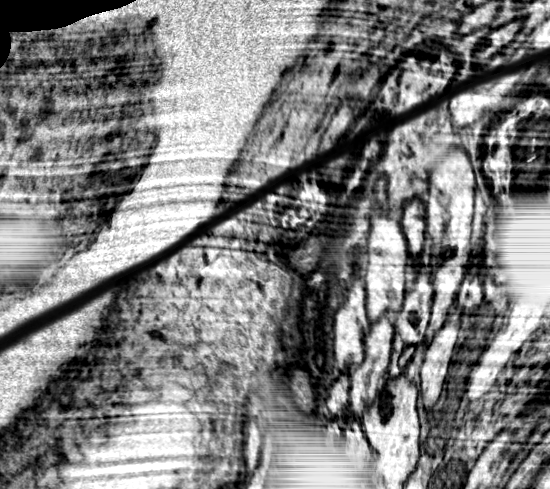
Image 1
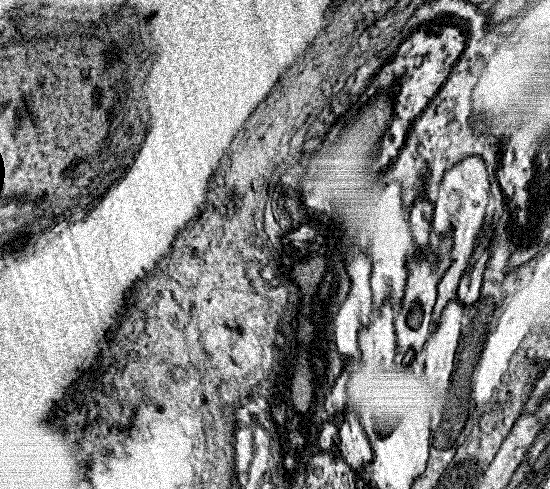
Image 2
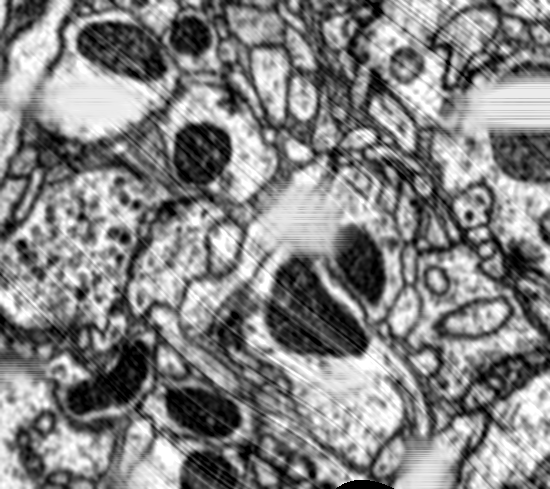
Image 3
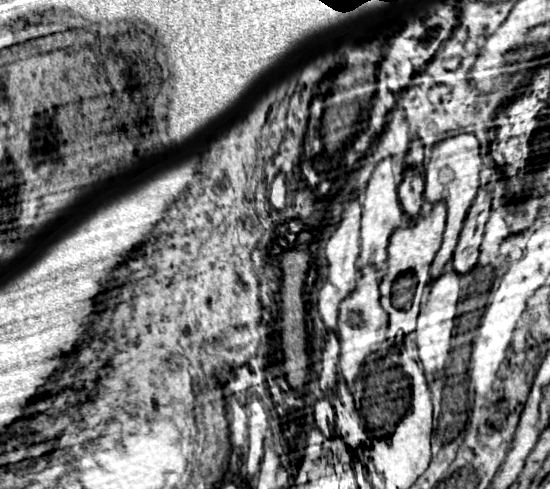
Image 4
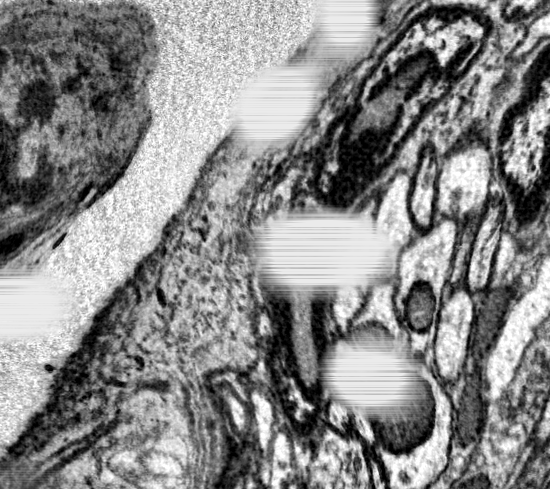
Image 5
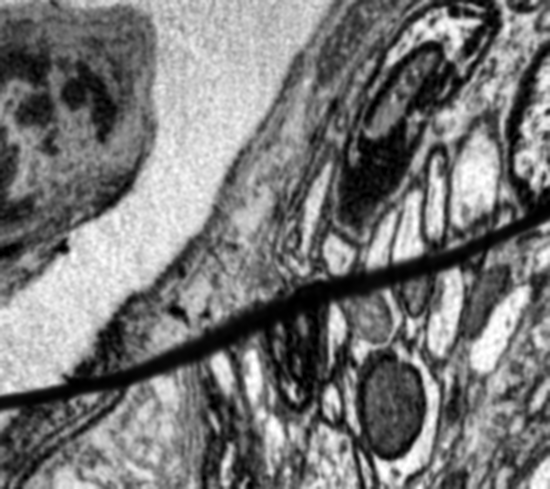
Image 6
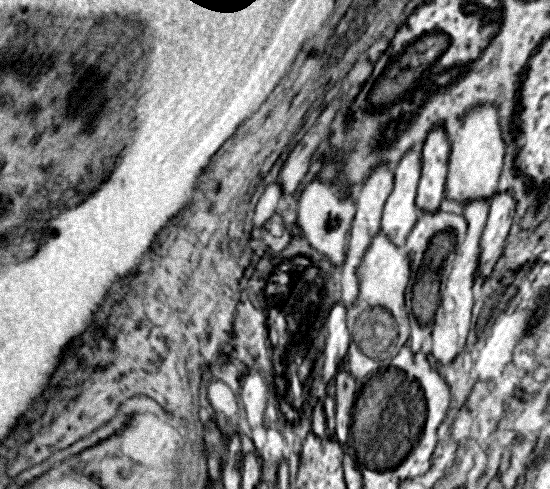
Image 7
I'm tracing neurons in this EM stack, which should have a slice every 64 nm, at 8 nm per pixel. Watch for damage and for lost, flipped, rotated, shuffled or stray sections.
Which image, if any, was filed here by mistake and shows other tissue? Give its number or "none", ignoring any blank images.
3

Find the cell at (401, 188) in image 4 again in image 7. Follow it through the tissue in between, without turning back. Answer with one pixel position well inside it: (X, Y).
(435, 153)

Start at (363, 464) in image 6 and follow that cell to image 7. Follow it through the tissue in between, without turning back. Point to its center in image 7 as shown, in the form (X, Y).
(353, 473)

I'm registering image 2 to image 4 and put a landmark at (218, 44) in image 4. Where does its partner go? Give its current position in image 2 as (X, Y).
(198, 15)

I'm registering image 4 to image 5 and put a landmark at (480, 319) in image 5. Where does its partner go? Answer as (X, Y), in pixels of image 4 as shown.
(470, 294)

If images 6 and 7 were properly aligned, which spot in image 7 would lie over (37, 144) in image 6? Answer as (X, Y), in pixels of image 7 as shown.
(24, 144)

